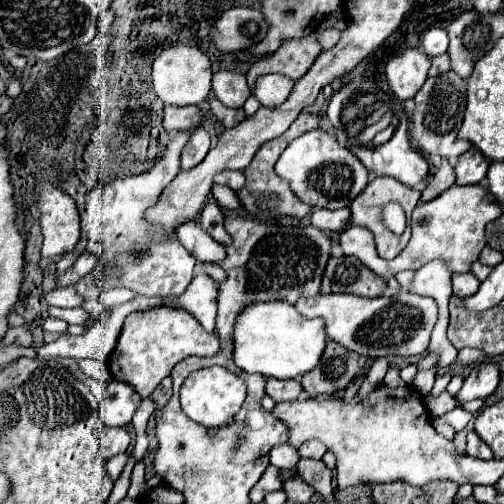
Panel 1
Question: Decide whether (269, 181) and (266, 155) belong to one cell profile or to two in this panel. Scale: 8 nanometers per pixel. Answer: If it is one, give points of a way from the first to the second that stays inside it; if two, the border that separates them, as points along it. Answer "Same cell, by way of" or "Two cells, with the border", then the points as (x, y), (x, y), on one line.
Same cell, by way of (269, 165)

